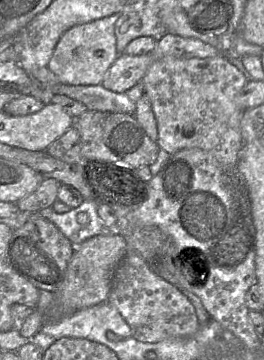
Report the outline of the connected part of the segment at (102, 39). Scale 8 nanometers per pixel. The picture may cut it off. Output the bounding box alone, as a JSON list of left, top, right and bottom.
[47,16,119,85]

